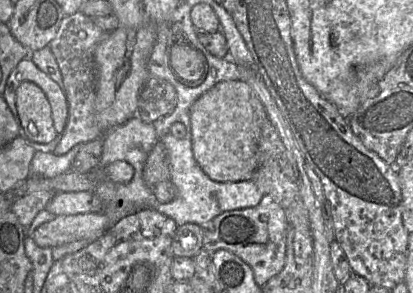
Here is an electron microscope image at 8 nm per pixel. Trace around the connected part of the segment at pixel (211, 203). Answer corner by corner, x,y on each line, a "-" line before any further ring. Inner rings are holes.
168,133
158,139
165,147
168,161
169,161
169,169
170,169
170,181
177,188
177,196
168,203
160,203
156,200
154,201
154,205
149,205
147,207
152,207
158,212
172,218
177,226
186,224
186,223
194,223
202,226
206,222
213,220
219,214
237,209
245,209
257,206
264,193
257,187
257,185
252,181
239,181
239,182
217,182
210,179
204,171
200,168
198,163
196,162
191,143
191,135
185,135
182,139
177,139

